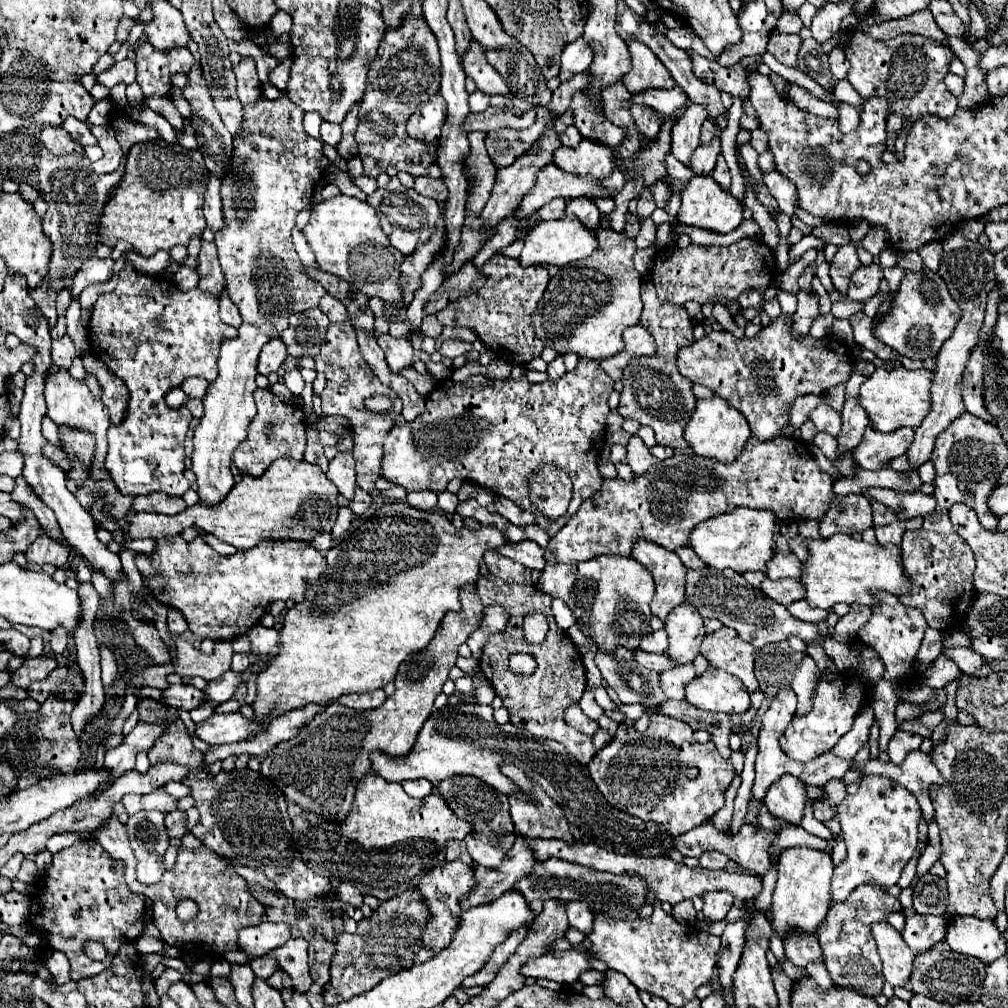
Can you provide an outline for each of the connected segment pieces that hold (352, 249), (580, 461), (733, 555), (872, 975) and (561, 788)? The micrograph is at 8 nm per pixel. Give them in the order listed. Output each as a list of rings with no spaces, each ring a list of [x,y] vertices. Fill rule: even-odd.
[[[348,195],[326,199],[312,209],[310,221],[302,233],[322,271],[346,279],[368,297],[380,297],[394,307],[404,305],[402,287],[398,283],[404,255],[396,251],[388,237],[380,231],[376,211],[366,201]]]
[[[580,359],[578,371],[566,373],[558,381],[544,381],[532,385],[526,377],[520,379],[488,379],[484,375],[472,375],[466,383],[456,383],[452,379],[440,381],[426,397],[426,411],[404,427],[394,427],[384,439],[384,459],[382,459],[382,477],[404,485],[408,491],[444,491],[448,481],[454,477],[460,481],[476,481],[480,487],[492,489],[496,495],[504,495],[512,499],[516,505],[532,511],[530,503],[530,475],[538,471],[542,465],[560,467],[574,483],[572,499],[568,511],[560,519],[544,519],[536,517],[536,525],[540,525],[550,537],[558,533],[558,529],[578,511],[580,503],[592,497],[600,485],[602,477],[598,473],[598,457],[604,447],[604,429],[606,417],[610,413],[608,395],[614,389],[614,381],[606,375],[598,361]],[[476,427],[482,427],[478,433],[478,441],[472,445],[472,433]]]
[[[738,507],[736,511],[716,515],[708,521],[702,521],[690,533],[690,545],[696,555],[714,569],[734,569],[738,573],[746,571],[766,571],[766,563],[772,559],[776,541],[774,537],[780,531],[780,519],[772,511],[756,511],[748,507]]]
[[[860,885],[846,901],[834,903],[828,911],[824,927],[820,927],[818,941],[824,951],[826,969],[832,981],[844,989],[858,991],[860,995],[878,997],[884,987],[882,977],[882,961],[876,951],[876,943],[872,939],[872,923],[886,921],[890,913],[900,911],[900,901],[874,885]]]
[[[460,703],[446,705],[434,711],[420,729],[412,753],[404,759],[392,759],[388,755],[382,755],[380,751],[372,753],[372,767],[386,781],[402,783],[408,779],[426,777],[436,785],[456,775],[472,775],[508,797],[514,795],[518,799],[538,803],[532,791],[520,789],[518,785],[514,785],[512,779],[508,779],[500,771],[502,763],[512,763],[520,767],[526,775],[530,775],[530,779],[536,785],[540,785],[562,807],[566,819],[582,831],[584,843],[600,843],[600,847],[608,851],[644,857],[668,857],[668,851],[676,849],[674,837],[664,833],[660,825],[644,823],[634,815],[616,811],[616,807],[612,807],[604,799],[604,795],[600,795],[598,787],[588,775],[588,769],[576,763],[576,759],[568,755],[564,745],[552,739],[536,739],[534,735],[528,735],[528,731],[520,731],[520,727],[514,727],[512,723],[498,725],[492,717],[490,705]]]

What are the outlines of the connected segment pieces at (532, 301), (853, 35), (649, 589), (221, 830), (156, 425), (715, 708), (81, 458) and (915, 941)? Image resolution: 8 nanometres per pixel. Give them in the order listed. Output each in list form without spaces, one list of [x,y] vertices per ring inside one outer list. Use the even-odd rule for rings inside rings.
[[[496,253],[482,267],[482,273],[486,275],[484,287],[438,311],[436,313],[438,321],[446,327],[472,329],[494,351],[494,355],[506,363],[524,365],[534,357],[540,357],[544,343],[536,341],[534,327],[530,325],[530,315],[532,311],[536,311],[536,303],[550,281],[546,267],[542,265],[520,267],[518,259]]]
[[[854,27],[850,31],[848,41],[850,41],[850,45],[844,49],[844,53],[850,61],[850,69],[848,69],[846,79],[852,85],[856,85],[856,91],[860,95],[864,95],[864,97],[874,97],[874,95],[886,97],[890,101],[890,111],[904,113],[906,119],[920,119],[922,115],[928,115],[928,113],[946,119],[946,117],[954,115],[954,111],[958,109],[958,99],[944,85],[944,75],[948,73],[948,63],[954,57],[950,47],[944,47],[934,39],[928,39],[922,35],[912,35],[912,33],[904,33],[904,35],[898,35],[894,39],[880,41],[880,39],[872,39],[860,27]]]
[[[600,555],[588,563],[548,563],[542,571],[538,589],[552,597],[560,597],[574,611],[582,631],[592,635],[602,651],[612,651],[616,645],[636,649],[640,639],[650,631],[654,579],[652,573],[632,557]]]
[[[182,719],[168,723],[164,735],[160,735],[160,739],[156,739],[156,745],[148,751],[148,757],[152,765],[170,761],[190,769],[184,785],[190,789],[190,795],[196,801],[196,809],[200,811],[200,821],[194,825],[192,833],[206,847],[236,865],[262,871],[288,899],[330,899],[330,881],[308,869],[298,849],[294,847],[292,823],[286,811],[288,803],[284,799],[284,793],[268,779],[264,779],[260,771],[244,767],[210,775],[208,767],[202,765],[202,753],[192,745]]]
[[[126,265],[120,271],[120,279],[114,291],[104,293],[98,297],[90,317],[90,343],[92,353],[106,363],[106,367],[118,375],[128,391],[130,391],[130,405],[126,419],[118,425],[110,425],[108,429],[108,457],[106,469],[112,475],[114,485],[120,489],[122,495],[148,495],[154,491],[162,491],[166,495],[182,497],[190,483],[184,479],[184,439],[192,419],[192,413],[186,407],[170,409],[164,403],[164,395],[178,387],[186,377],[202,377],[208,383],[216,379],[218,367],[218,349],[224,337],[234,337],[236,329],[222,323],[218,317],[218,299],[210,293],[190,289],[182,291],[178,285],[166,277],[150,277],[136,271],[132,265]]]
[[[726,671],[704,673],[686,685],[686,699],[694,707],[712,713],[744,713],[750,709],[750,693],[736,679]]]
[[[60,427],[60,435],[64,441],[64,451],[72,459],[70,477],[76,483],[82,483],[84,479],[88,479],[88,471],[90,471],[90,463],[94,455],[94,439],[84,431],[68,429],[68,427]],[[76,471],[82,471],[82,475]]]
[[[912,915],[906,919],[902,937],[914,953],[924,953],[924,951],[930,951],[932,945],[944,939],[946,927],[948,927],[948,921],[944,915],[942,917]]]

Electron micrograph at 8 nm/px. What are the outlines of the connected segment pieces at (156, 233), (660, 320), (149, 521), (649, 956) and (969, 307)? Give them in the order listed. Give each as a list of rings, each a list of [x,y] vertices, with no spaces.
[[[164,139],[138,143],[130,149],[126,161],[126,173],[114,195],[104,207],[100,219],[100,241],[108,247],[116,247],[118,241],[126,241],[134,247],[142,257],[152,257],[156,251],[168,251],[174,245],[188,245],[192,237],[202,237],[206,229],[206,221],[202,217],[204,203],[204,187],[208,181],[208,171],[198,159],[190,157],[190,151],[180,147],[178,143],[168,143]]]
[[[652,283],[642,287],[642,301],[644,311],[640,317],[640,325],[644,325],[656,339],[658,353],[654,357],[638,357],[632,359],[630,365],[624,369],[622,375],[622,395],[618,413],[628,419],[636,419],[642,425],[648,425],[656,431],[656,443],[672,449],[686,449],[688,443],[684,443],[684,423],[688,421],[688,415],[692,415],[692,407],[696,407],[696,395],[692,391],[692,381],[688,377],[680,375],[676,367],[678,351],[684,345],[694,343],[694,321],[688,317],[686,309],[682,305],[662,303],[656,297],[656,289]]]
[[[276,459],[272,467],[262,477],[244,475],[240,483],[232,487],[228,497],[214,505],[192,505],[176,515],[160,513],[134,513],[130,515],[128,535],[130,539],[144,537],[172,537],[190,525],[198,525],[204,531],[216,535],[220,541],[234,545],[236,549],[250,549],[262,539],[300,539],[312,541],[318,533],[332,531],[338,515],[336,505],[338,489],[326,479],[326,473],[306,461],[296,459]]]
[[[660,901],[654,903],[650,917],[638,921],[596,917],[588,939],[592,941],[594,955],[610,969],[624,973],[640,991],[658,995],[676,1007],[684,1007],[696,997],[698,987],[710,983],[716,967],[716,951],[720,949],[720,937],[710,935],[696,925],[678,923],[662,909]]]
[[[952,233],[948,237],[942,239],[942,261],[940,261],[940,269],[938,269],[940,277],[946,281],[954,301],[958,303],[958,307],[962,309],[962,319],[956,325],[952,337],[948,339],[948,343],[944,343],[944,347],[940,349],[938,357],[936,357],[936,377],[932,383],[932,411],[928,413],[928,417],[922,421],[922,425],[914,435],[914,441],[910,445],[910,449],[906,451],[908,463],[912,467],[912,471],[916,471],[920,465],[924,465],[926,461],[930,461],[930,453],[934,449],[934,441],[936,437],[962,413],[966,413],[964,403],[962,403],[962,395],[960,395],[960,387],[962,387],[962,375],[966,369],[966,363],[970,359],[972,347],[978,345],[978,337],[980,337],[980,327],[984,323],[984,309],[986,309],[986,301],[988,301],[988,293],[994,289],[996,285],[996,277],[994,277],[994,255],[982,247],[978,241],[970,241],[966,237],[962,237],[960,233]]]

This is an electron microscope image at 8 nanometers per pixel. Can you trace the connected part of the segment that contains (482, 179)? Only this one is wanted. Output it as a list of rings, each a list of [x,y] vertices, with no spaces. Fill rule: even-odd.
[[[472,131],[470,139],[470,155],[466,159],[466,171],[470,173],[470,195],[466,203],[466,215],[480,215],[484,209],[490,189],[496,183],[496,167],[492,167],[492,159],[484,147],[484,133]]]

